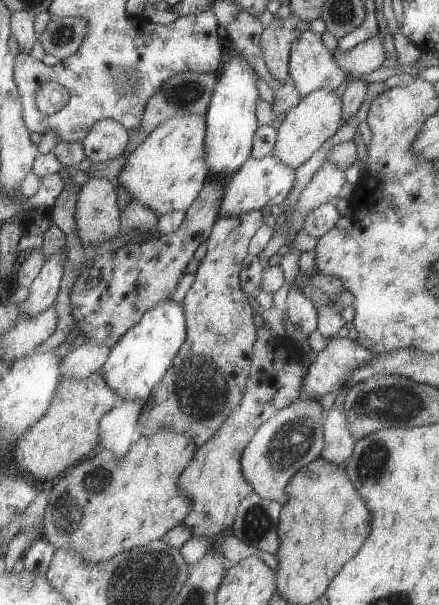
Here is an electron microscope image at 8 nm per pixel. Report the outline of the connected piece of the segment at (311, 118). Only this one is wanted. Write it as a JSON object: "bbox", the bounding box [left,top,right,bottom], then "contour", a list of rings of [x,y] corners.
{"bbox":[272,89,344,169],"contour":[[[323,89],[312,92],[308,97],[301,98],[297,107],[284,115],[277,129],[278,139],[272,155],[294,169],[302,167],[320,149],[320,145],[324,145],[332,135],[338,133],[338,129],[344,124],[343,117],[343,101],[340,96]]]}

